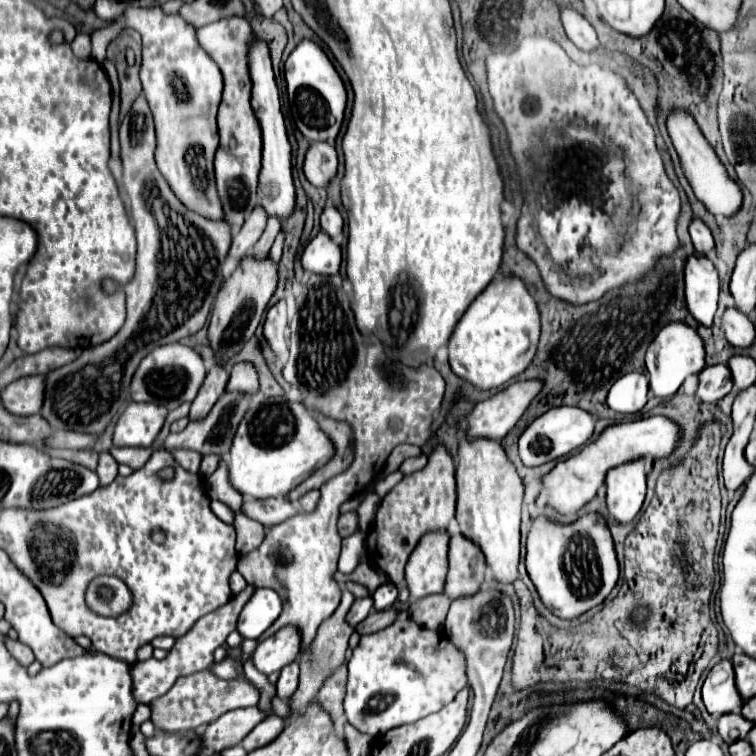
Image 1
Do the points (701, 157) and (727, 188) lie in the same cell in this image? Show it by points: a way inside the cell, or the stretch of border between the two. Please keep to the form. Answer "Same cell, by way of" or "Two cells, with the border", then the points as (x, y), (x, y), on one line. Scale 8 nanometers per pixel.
Same cell, by way of (710, 174)

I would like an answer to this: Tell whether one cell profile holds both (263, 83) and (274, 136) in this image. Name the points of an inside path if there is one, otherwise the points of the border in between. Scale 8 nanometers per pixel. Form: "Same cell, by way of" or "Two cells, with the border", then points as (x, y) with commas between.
Same cell, by way of (272, 136)

